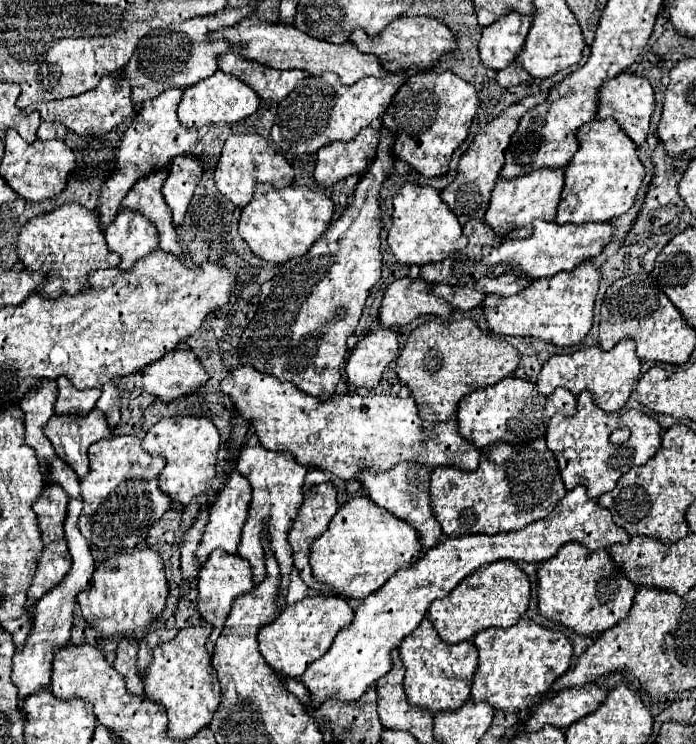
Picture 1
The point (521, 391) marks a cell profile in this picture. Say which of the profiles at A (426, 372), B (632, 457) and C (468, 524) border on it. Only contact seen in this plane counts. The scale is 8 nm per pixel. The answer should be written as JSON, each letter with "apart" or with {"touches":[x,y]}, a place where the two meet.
{"A":{"touches":[480,388]},"B":{"touches":[563,413]},"C":{"touches":[511,442]}}

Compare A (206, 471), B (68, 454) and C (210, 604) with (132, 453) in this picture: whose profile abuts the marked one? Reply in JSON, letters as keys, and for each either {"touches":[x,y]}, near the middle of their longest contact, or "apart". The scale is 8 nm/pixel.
{"A":{"touches":[160,471]},"B":{"touches":[88,455]},"C":"apart"}

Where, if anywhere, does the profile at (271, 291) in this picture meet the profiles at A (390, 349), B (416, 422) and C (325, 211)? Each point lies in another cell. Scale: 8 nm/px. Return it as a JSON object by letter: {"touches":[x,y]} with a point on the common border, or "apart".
{"A":{"touches":[343,363]},"B":{"touches":[287,381]},"C":{"touches":[310,247]}}

